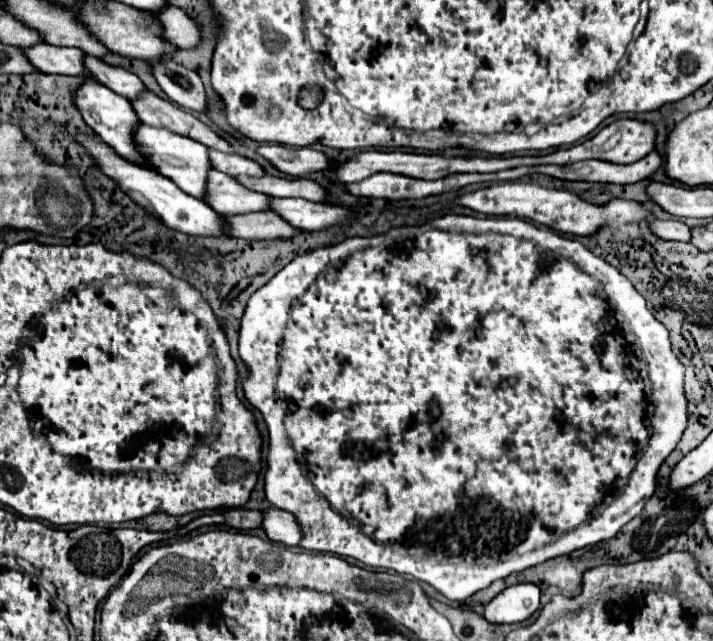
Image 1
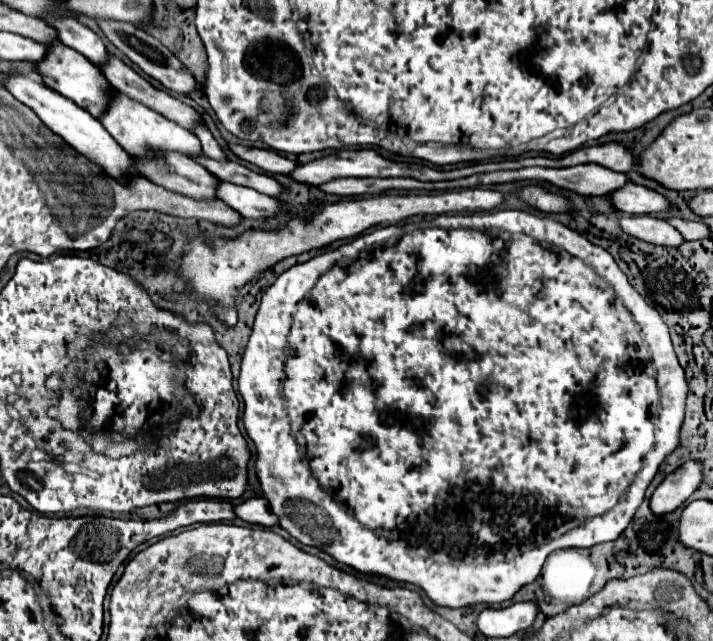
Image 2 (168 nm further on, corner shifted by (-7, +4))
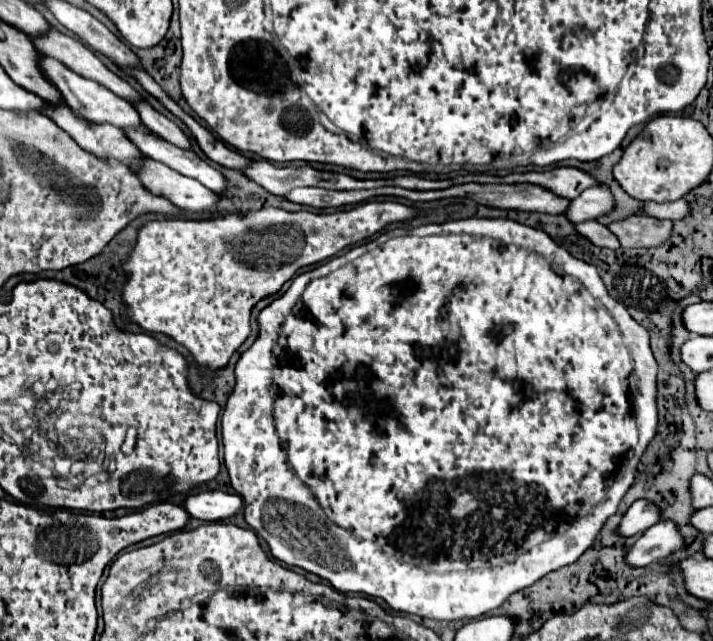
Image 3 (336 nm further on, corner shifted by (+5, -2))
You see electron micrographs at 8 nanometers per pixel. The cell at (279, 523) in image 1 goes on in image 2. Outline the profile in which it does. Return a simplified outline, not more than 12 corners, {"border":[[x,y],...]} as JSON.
{"border":[[250,498],[236,506],[238,518],[266,528],[278,526],[268,500]]}

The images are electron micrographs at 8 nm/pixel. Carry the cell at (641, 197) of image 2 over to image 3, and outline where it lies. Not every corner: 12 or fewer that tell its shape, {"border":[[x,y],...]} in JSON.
{"border":[[598,184],[570,200],[564,216],[576,224],[614,208],[608,186]]}

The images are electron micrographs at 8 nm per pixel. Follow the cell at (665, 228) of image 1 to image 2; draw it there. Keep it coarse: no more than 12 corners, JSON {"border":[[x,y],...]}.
{"border":[[628,216],[626,234],[650,244],[680,246],[684,236],[664,218]]}

